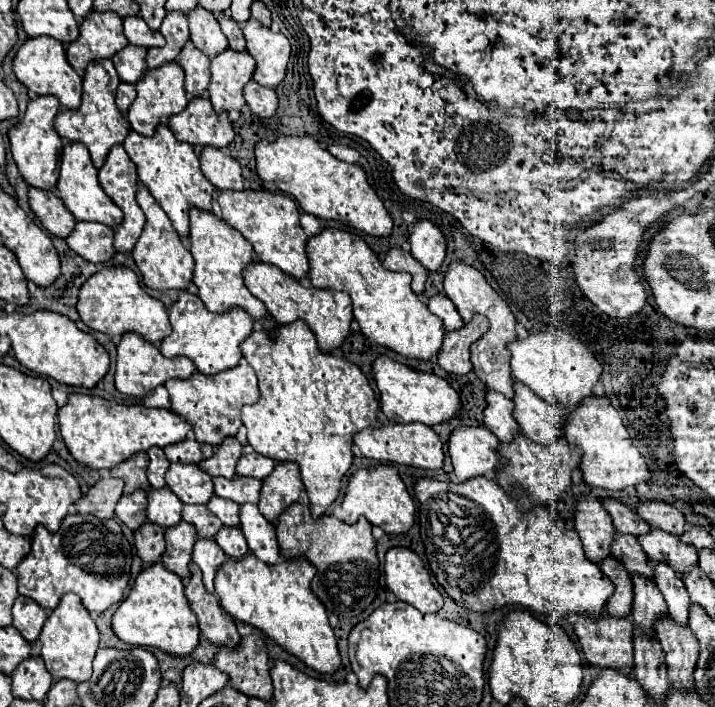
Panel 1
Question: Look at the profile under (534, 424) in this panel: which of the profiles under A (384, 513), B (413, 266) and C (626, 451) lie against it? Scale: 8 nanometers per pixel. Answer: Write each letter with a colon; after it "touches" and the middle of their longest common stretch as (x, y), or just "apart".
A: apart
B: apart
C: touches (563, 424)

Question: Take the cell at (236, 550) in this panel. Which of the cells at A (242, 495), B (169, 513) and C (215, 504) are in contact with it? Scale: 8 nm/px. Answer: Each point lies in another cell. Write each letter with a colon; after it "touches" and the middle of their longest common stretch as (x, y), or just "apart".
A: apart
B: apart
C: touches (231, 525)

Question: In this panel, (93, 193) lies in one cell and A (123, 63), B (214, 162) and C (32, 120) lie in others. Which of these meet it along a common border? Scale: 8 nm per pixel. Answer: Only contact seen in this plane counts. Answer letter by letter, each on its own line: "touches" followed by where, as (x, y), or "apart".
A: apart
B: apart
C: touches (59, 165)

